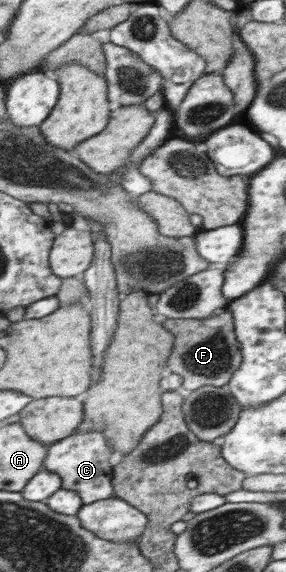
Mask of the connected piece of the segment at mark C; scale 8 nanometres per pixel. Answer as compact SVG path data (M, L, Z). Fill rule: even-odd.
M100 432L78 433L50 446L49 450L45 468L60 474L64 489L78 492L85 505L116 496L113 467L110 462L115 449L110 447L106 435Z

